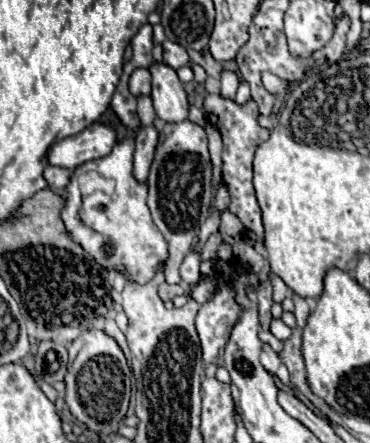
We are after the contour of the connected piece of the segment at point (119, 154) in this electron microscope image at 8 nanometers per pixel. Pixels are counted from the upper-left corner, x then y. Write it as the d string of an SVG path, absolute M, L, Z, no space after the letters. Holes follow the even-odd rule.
M144 24L138 34L132 38L134 56L124 64L124 72L120 76L120 84L112 96L112 110L126 126L128 134L122 138L108 156L92 162L84 162L72 170L72 178L64 188L64 208L60 212L62 222L70 234L70 238L80 244L104 270L122 272L130 282L146 284L152 280L162 264L168 260L168 242L164 240L162 232L152 222L148 212L146 194L148 184L140 184L132 174L132 152L134 152L134 130L140 126L140 118L136 114L136 98L128 90L128 78L136 68L150 68L154 64L152 58L152 26ZM88 172L98 172L106 180L114 180L114 192L106 194L96 190L92 194L82 194L80 190L80 176Z

